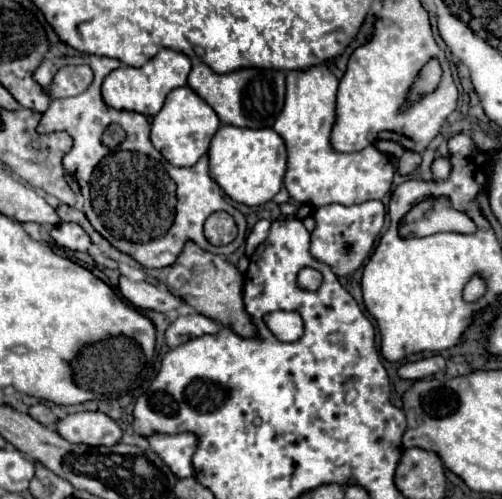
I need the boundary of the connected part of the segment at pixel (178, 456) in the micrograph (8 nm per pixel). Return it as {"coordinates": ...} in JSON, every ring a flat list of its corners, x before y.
{"coordinates":[[152,434,146,436,148,444,164,462,168,462,168,468,176,474,176,478,188,478,194,474,192,470,192,454,196,450,196,436,194,434]]}

